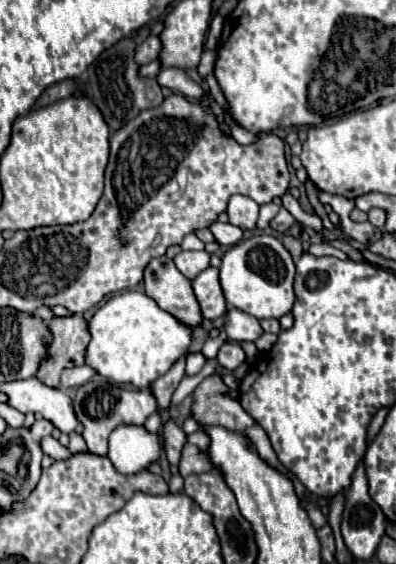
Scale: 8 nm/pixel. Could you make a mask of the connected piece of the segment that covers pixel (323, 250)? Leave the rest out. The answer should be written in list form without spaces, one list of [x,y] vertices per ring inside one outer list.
[[[320,242],[320,244],[310,244],[308,252],[310,252],[310,254],[314,254],[314,256],[338,256],[340,260],[346,260],[346,258],[348,258],[348,254],[346,254],[346,252],[342,252],[342,250],[334,248],[334,246],[326,244],[326,242]]]

